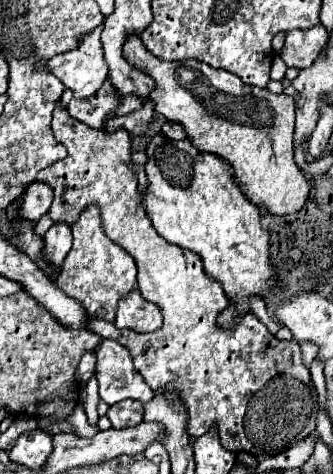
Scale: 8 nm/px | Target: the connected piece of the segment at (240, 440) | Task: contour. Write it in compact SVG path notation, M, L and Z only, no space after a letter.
M56 102L54 114L52 114L52 132L54 138L66 146L68 156L64 160L58 160L38 172L36 180L46 182L54 188L54 202L50 206L50 218L54 222L62 220L66 224L74 224L82 210L90 204L98 204L100 218L102 218L102 230L104 234L122 246L138 266L138 290L142 296L150 302L156 302L162 308L162 328L150 334L136 334L136 332L124 332L118 330L112 322L98 320L88 316L86 328L102 338L118 340L122 346L130 348L130 354L134 358L136 370L144 376L146 384L160 392L162 388L176 390L188 408L188 432L202 436L208 432L212 424L218 426L220 442L226 450L232 452L250 452L254 456L276 456L278 452L294 446L296 442L304 440L314 432L314 420L316 420L316 394L312 388L310 372L302 362L300 348L294 340L278 340L268 332L268 328L252 314L246 312L234 328L222 330L218 326L218 316L230 306L230 298L224 294L222 286L210 278L204 268L198 254L178 248L176 244L166 242L150 224L150 218L146 216L146 210L142 208L142 188L146 188L146 172L142 166L134 164L130 158L130 134L124 128L118 128L116 132L108 130L94 130L78 120L74 120L68 110Z

